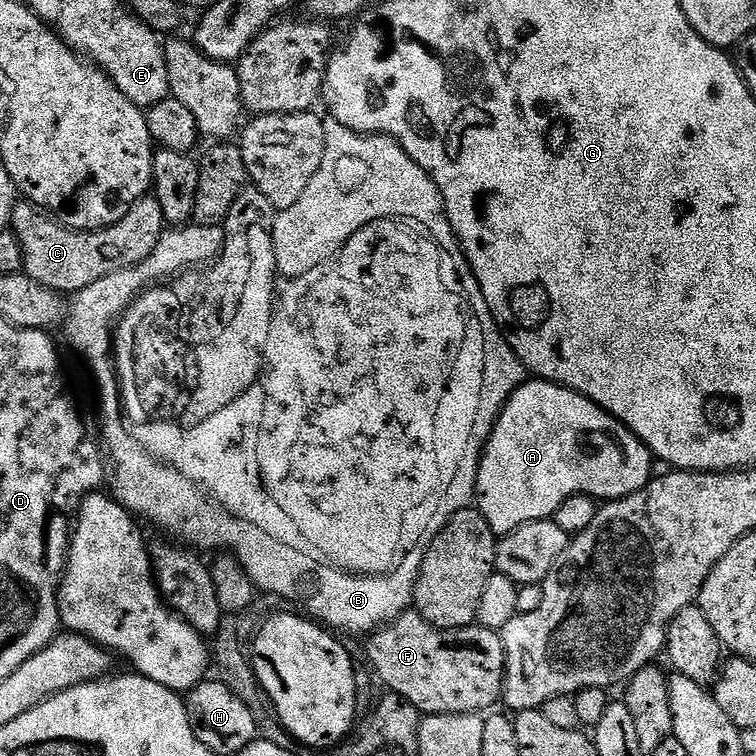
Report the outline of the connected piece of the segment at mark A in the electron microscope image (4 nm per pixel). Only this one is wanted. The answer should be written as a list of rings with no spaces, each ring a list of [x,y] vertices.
[[[529,378],[504,403],[494,430],[480,453],[474,504],[499,538],[518,530],[518,526],[526,522],[555,517],[558,506],[571,496],[590,496],[607,502],[641,492],[648,486],[648,460],[652,457],[652,451],[625,424],[590,398],[549,380]]]

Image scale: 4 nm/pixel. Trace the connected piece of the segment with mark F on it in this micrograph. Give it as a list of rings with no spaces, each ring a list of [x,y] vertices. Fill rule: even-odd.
[[[409,610],[399,613],[396,621],[380,629],[379,632],[369,635],[366,643],[368,643],[368,660],[372,663],[372,668],[376,671],[376,676],[385,684],[389,693],[406,698],[412,705],[422,714],[429,716],[446,715],[446,714],[466,714],[474,712],[477,714],[487,713],[489,710],[495,709],[495,704],[499,705],[502,700],[504,690],[504,643],[500,637],[499,631],[495,628],[482,628],[479,626],[469,626],[467,628],[436,628],[430,622],[426,622],[420,617],[420,613],[415,610]]]

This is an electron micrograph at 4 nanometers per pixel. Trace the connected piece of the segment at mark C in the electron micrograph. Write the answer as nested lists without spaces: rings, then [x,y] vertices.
[[[149,194],[138,201],[117,224],[96,232],[76,232],[65,228],[36,205],[20,202],[12,212],[10,230],[18,242],[22,242],[23,275],[55,292],[75,294],[98,282],[98,278],[106,278],[106,274],[133,268],[138,262],[150,258],[166,231],[166,223],[162,207],[156,197]]]

